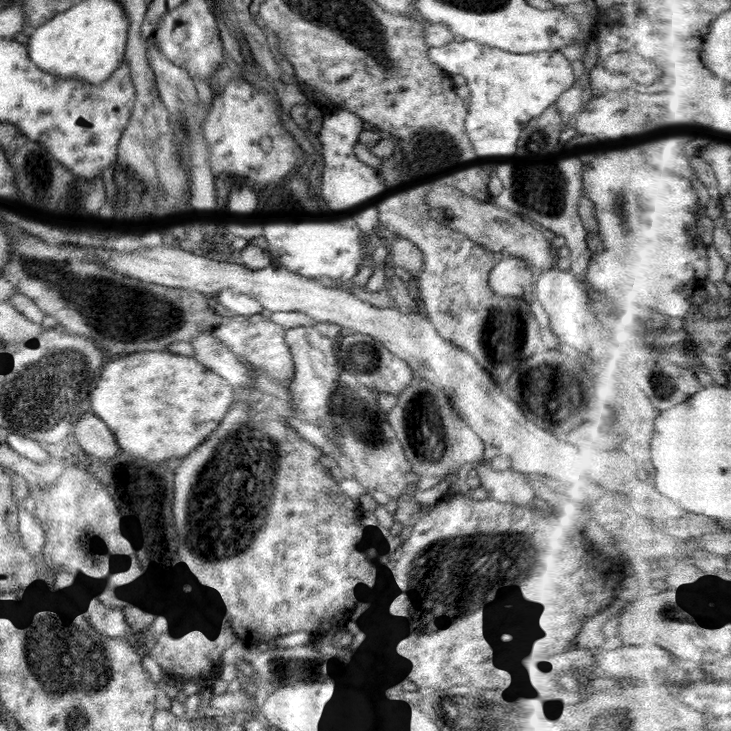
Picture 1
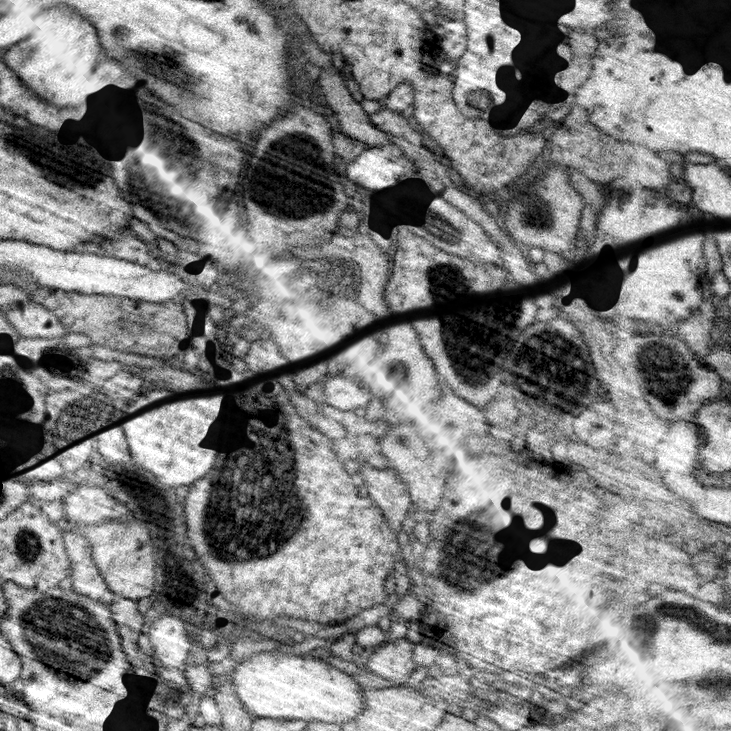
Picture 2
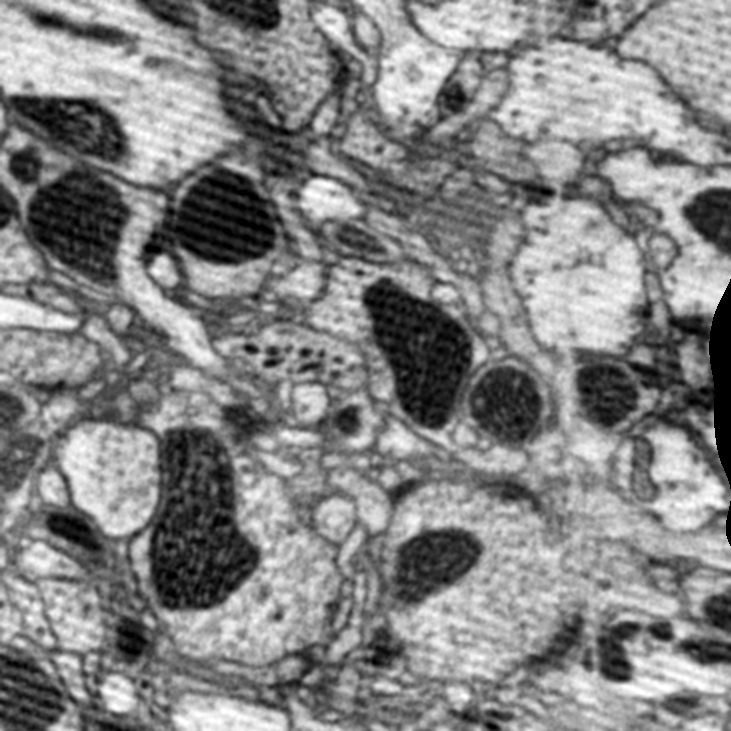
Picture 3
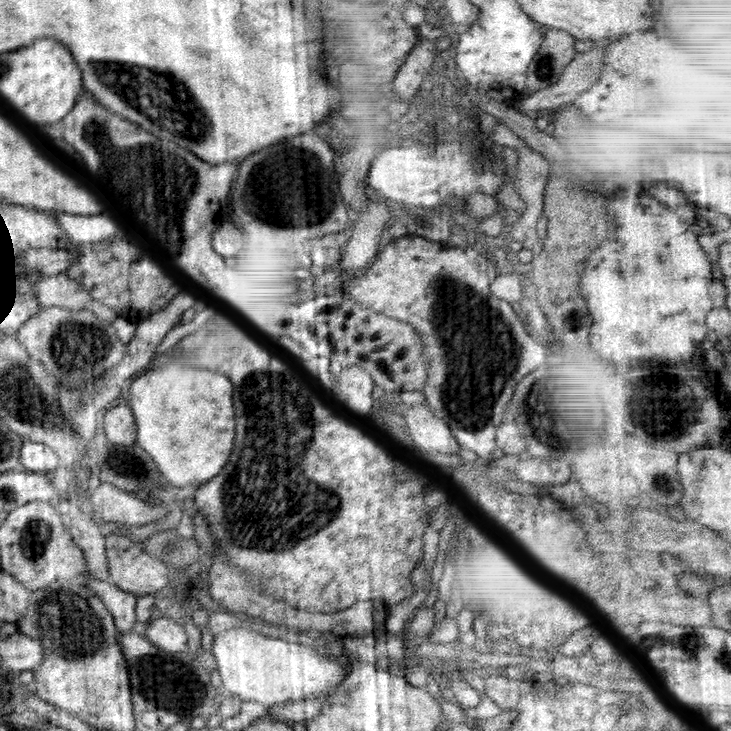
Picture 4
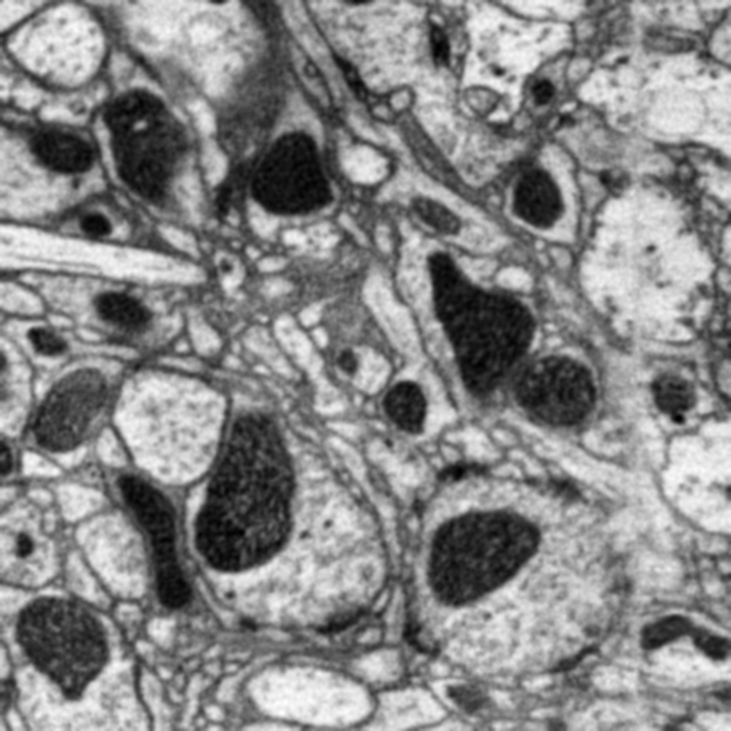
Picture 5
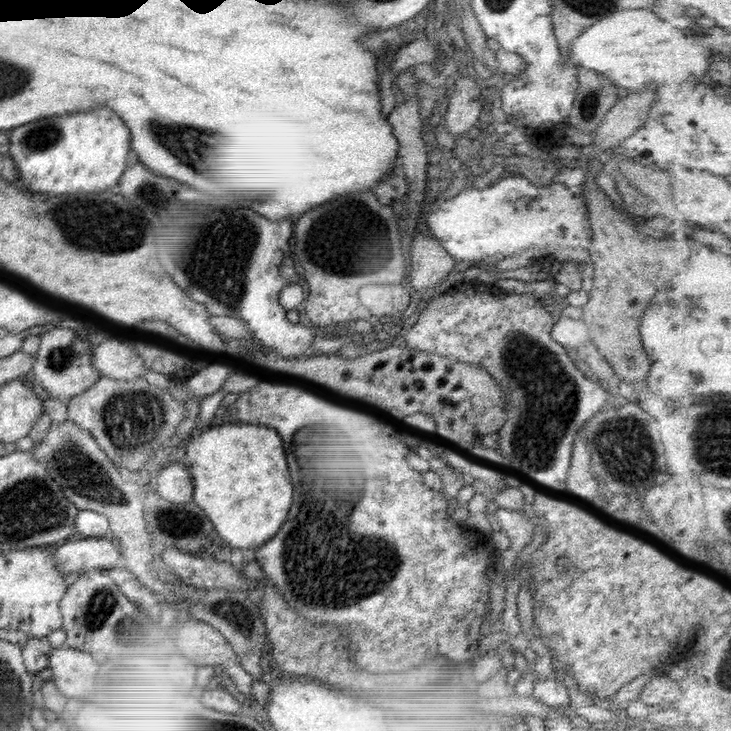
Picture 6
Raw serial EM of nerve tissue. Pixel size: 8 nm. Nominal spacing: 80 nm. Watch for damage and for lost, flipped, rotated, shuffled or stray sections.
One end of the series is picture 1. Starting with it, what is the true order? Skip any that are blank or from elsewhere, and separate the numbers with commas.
1, 5, 2, 3, 4, 6

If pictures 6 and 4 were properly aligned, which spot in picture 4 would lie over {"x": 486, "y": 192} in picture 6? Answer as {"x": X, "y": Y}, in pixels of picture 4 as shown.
{"x": 439, "y": 143}

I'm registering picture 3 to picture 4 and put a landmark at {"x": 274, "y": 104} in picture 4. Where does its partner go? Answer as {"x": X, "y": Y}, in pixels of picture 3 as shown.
{"x": 204, "y": 130}

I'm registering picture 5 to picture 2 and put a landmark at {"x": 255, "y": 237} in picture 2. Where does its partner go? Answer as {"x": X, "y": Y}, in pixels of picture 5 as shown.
{"x": 261, "y": 231}

